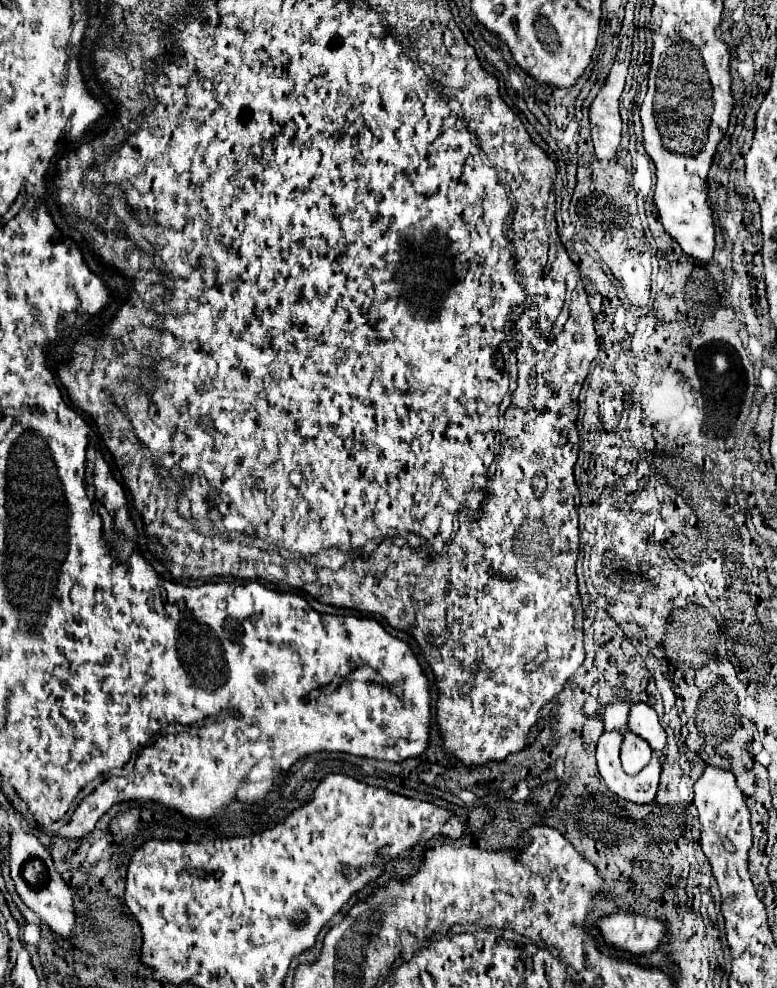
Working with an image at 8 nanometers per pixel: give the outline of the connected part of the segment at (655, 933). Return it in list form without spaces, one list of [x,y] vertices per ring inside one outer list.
[[[613,912],[595,922],[603,942],[611,948],[641,956],[653,952],[667,936],[669,924],[637,912]]]

